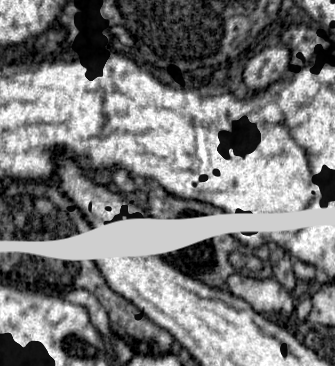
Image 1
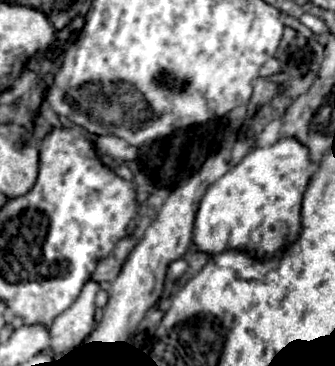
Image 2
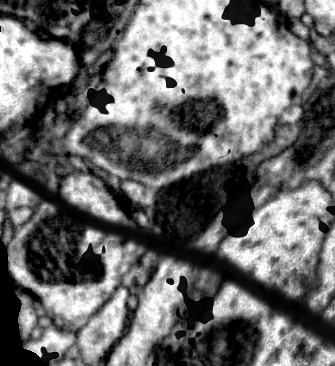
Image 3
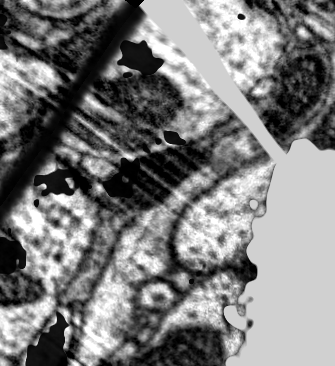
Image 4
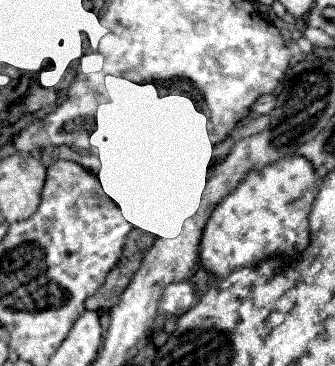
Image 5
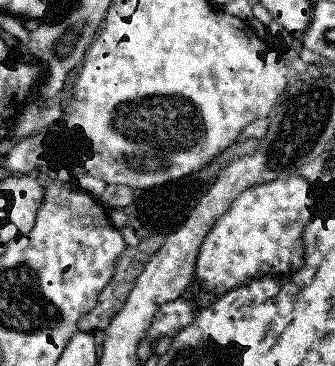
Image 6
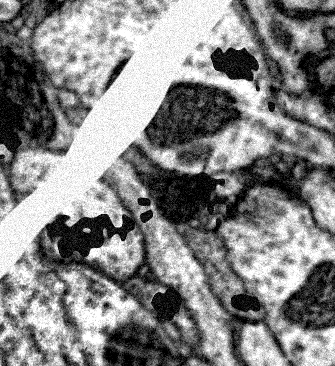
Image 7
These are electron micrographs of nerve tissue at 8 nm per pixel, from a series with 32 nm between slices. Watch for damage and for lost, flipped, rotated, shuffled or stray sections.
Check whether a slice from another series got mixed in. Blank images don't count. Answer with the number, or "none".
1

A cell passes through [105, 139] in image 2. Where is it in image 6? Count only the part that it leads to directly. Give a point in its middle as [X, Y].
[117, 197]

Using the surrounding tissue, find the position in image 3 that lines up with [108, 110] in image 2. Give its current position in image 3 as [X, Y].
[129, 153]

